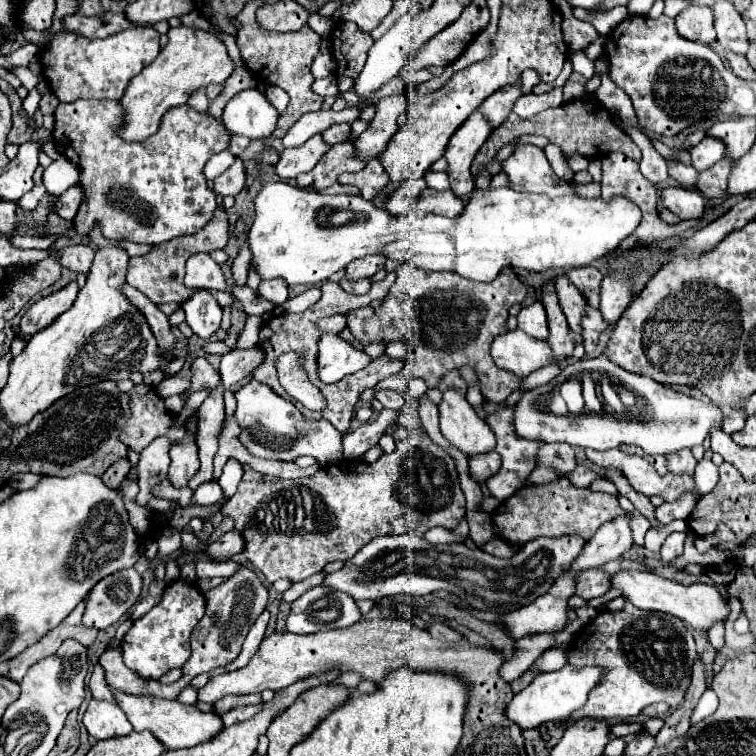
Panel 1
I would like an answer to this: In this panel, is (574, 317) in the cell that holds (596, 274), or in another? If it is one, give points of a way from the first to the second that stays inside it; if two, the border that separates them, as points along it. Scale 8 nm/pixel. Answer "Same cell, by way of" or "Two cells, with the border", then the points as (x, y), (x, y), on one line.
Two cells, with the border (565, 272), (567, 278), (573, 283), (573, 286), (576, 286), (577, 290), (580, 291), (580, 293), (585, 297), (585, 300), (587, 301), (587, 306)

